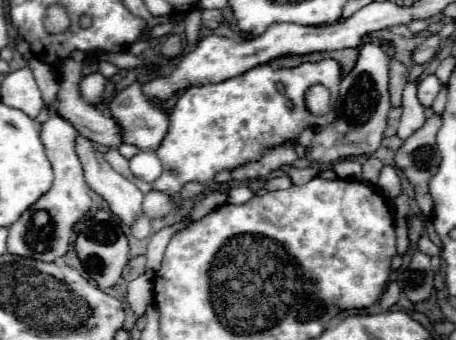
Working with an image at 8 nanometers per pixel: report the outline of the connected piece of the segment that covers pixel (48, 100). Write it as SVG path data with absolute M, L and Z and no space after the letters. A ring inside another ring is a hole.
M33 58L29 66L33 68L37 86L43 90L43 100L45 100L45 104L51 106L51 104L55 102L55 94L57 94L57 92L53 92L53 90L59 88L59 78L57 78L55 70L53 70L49 64L43 64L43 62L37 60L37 58Z

